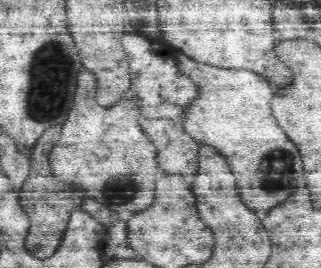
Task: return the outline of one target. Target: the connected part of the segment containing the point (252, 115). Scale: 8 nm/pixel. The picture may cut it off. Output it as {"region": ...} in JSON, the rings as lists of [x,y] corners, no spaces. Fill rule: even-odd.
{"region":[[[174,52],[179,69],[196,85],[196,94],[185,106],[183,125],[198,142],[212,142],[230,160],[244,204],[268,210],[298,186],[302,176],[302,156],[298,146],[286,136],[270,112],[274,90],[270,82],[248,68],[220,68],[196,62],[182,52]]]}

